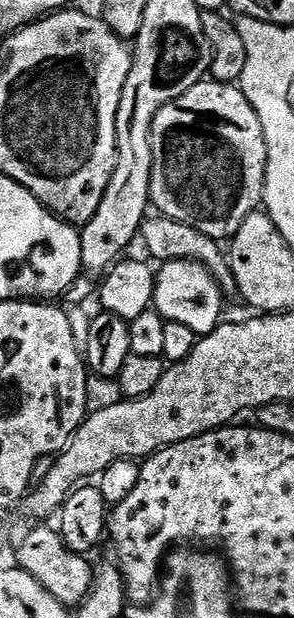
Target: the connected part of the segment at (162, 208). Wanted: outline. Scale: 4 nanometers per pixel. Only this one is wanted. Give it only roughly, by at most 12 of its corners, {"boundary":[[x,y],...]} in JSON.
{"boundary":[[204,80],[153,120],[151,206],[230,240],[260,209],[261,120]]}

